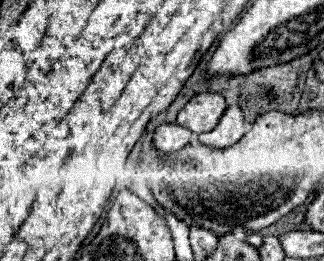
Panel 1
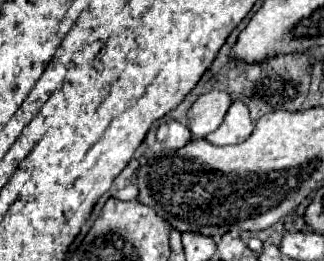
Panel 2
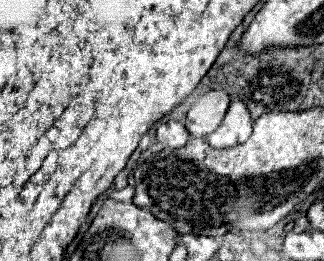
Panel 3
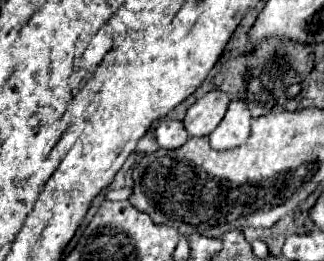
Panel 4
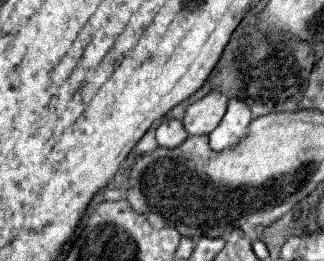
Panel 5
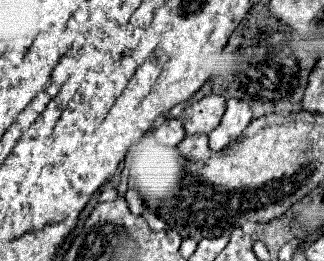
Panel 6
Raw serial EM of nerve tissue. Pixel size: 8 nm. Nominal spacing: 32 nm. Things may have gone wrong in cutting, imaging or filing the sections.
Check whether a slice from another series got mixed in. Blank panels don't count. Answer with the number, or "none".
none

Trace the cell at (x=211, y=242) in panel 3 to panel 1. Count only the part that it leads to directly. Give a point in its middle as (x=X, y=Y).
(x=203, y=241)

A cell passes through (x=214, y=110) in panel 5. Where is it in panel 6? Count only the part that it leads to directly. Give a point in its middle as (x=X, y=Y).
(x=202, y=118)

